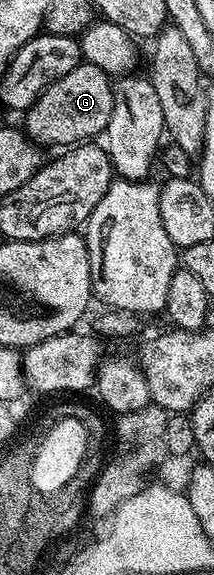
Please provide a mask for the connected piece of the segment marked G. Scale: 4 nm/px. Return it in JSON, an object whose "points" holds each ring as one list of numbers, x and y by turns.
{"points":[[81,62,76,68,69,70,69,74,65,74,65,78,57,78,57,82,50,84,49,87,32,102,31,107,26,109,24,116,27,117,21,121,21,124,27,135,40,146,48,146,47,144,78,146,84,142,94,141,106,133,107,123,113,114,114,97,112,77,108,75,108,73,102,72,97,66]]}

